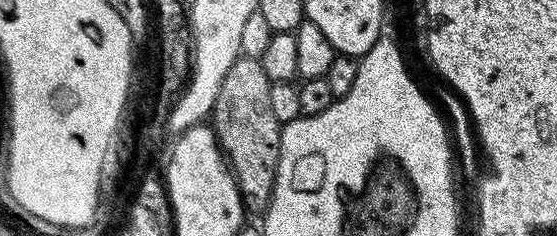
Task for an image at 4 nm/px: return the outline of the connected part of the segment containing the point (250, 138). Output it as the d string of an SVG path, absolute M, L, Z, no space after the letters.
M244 56L229 67L229 75L225 75L221 91L217 91L215 107L209 118L215 137L219 140L219 148L243 192L243 204L248 210L266 210L275 186L281 123L277 115L273 115L273 106L269 103L272 84L258 60Z

